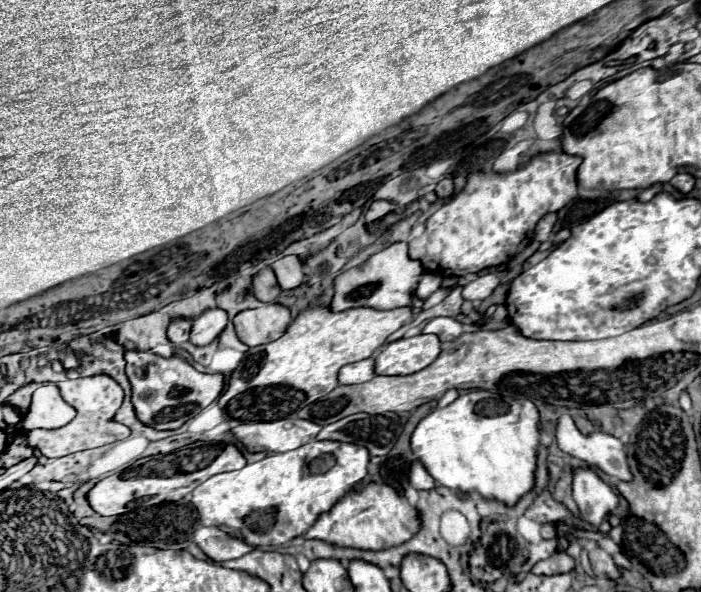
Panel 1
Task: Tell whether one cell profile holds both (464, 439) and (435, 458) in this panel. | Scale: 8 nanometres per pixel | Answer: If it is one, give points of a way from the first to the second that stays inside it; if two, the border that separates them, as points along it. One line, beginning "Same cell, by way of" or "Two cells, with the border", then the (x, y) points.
Same cell, by way of (449, 448)

